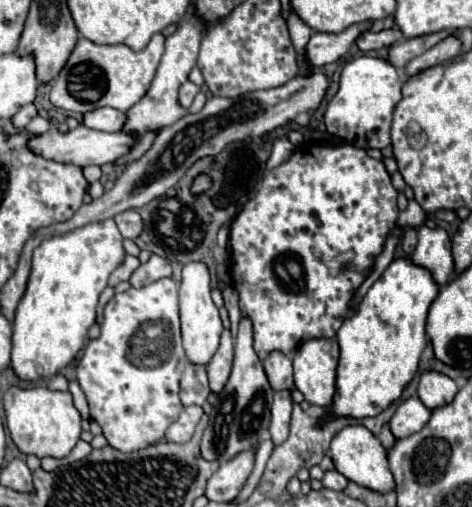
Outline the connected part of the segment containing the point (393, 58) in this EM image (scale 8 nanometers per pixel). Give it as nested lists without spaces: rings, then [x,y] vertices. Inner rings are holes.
[[[440,31],[440,33],[430,33],[430,35],[422,35],[422,37],[414,37],[414,39],[404,39],[400,43],[394,43],[388,49],[388,63],[404,69],[414,57],[422,55],[426,49],[430,49],[432,45],[436,45],[440,39],[444,39],[446,35],[450,35],[452,31]]]

